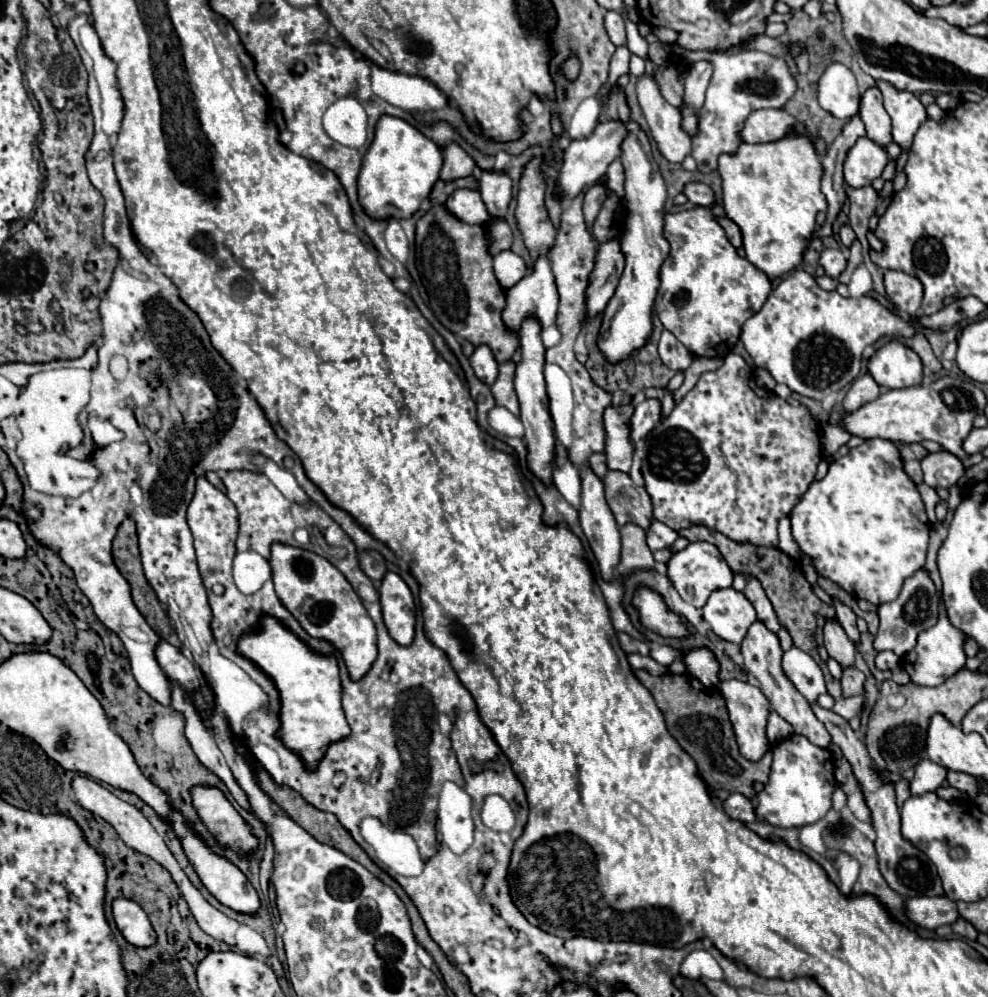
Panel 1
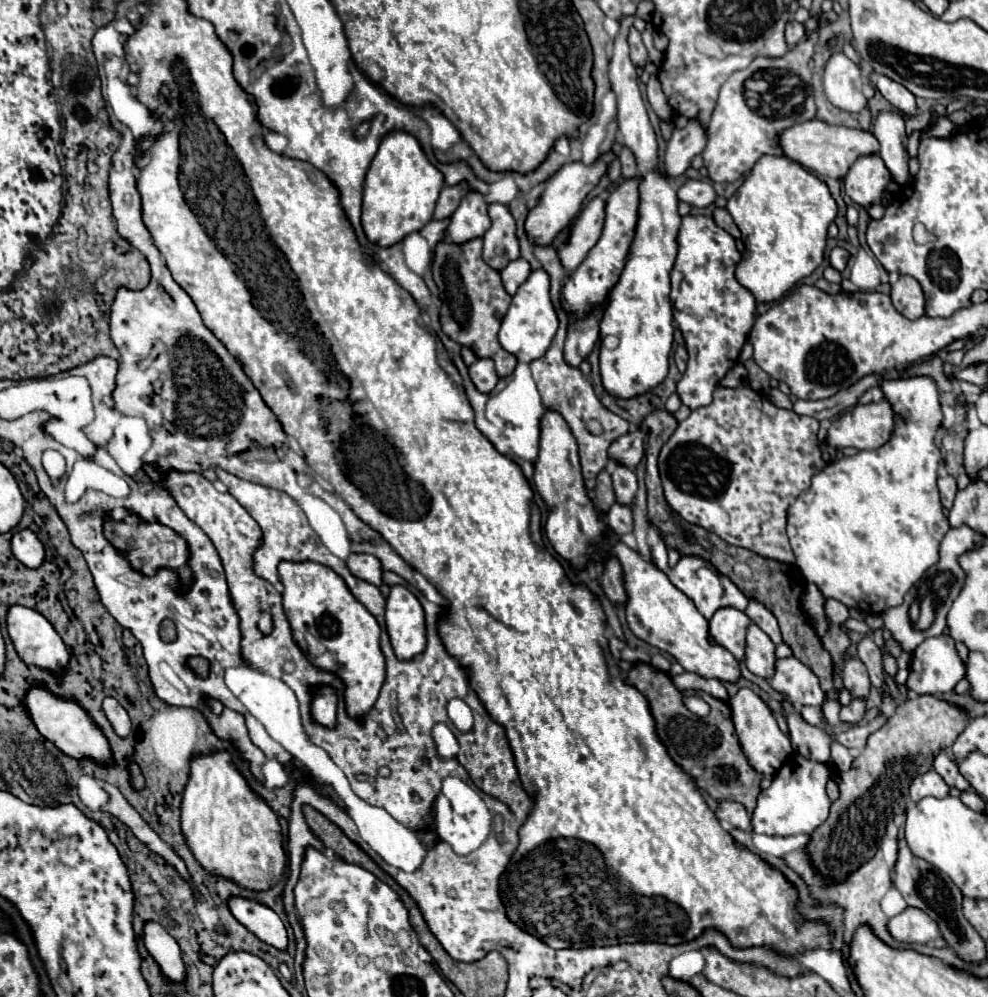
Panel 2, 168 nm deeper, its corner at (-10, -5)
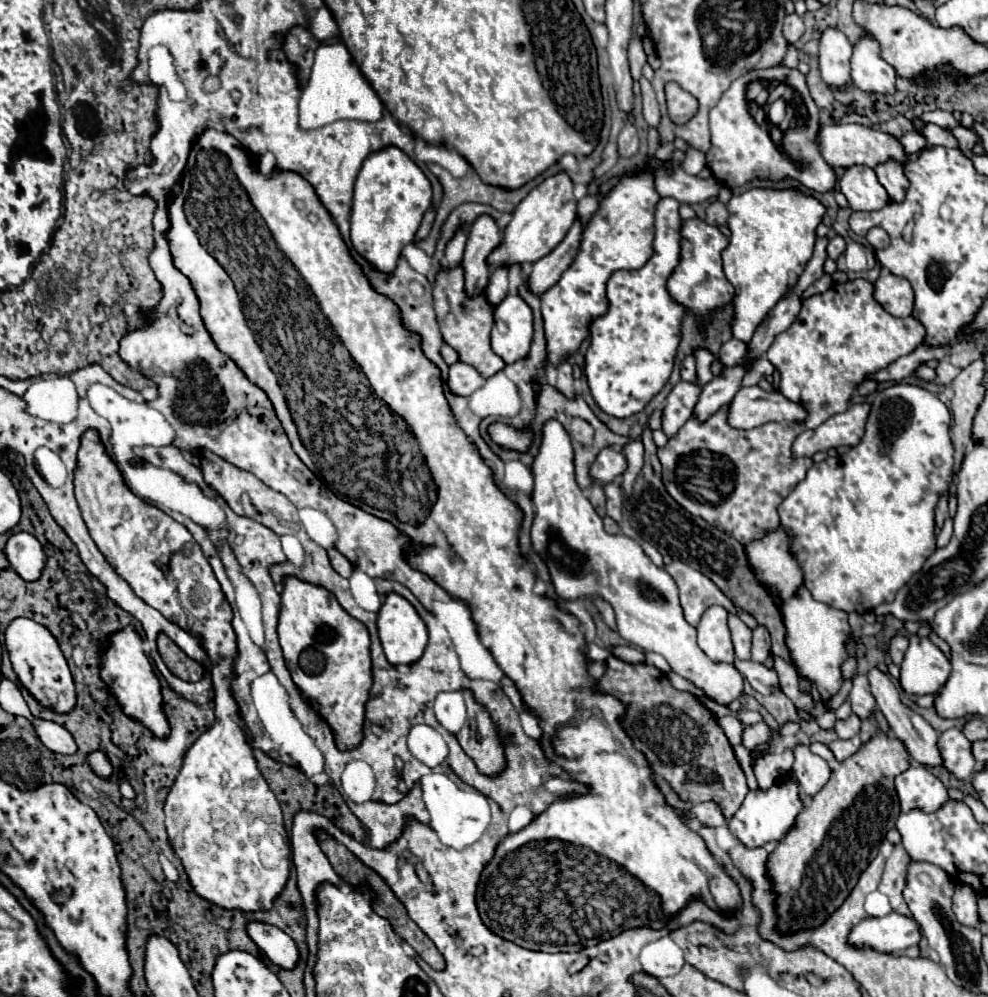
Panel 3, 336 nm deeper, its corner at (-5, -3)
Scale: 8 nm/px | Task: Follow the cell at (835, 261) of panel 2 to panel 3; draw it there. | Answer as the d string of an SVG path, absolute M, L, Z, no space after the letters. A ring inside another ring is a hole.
M834 237L834 239L830 239L830 243L828 243L828 257L830 257L832 261L836 261L836 259L844 253L844 249L846 249L844 239L842 239L842 237Z

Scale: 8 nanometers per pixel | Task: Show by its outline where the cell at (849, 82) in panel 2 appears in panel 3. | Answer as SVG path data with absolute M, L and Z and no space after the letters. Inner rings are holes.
M826 29L820 37L820 73L830 89L842 91L852 83L850 77L852 45L838 29Z

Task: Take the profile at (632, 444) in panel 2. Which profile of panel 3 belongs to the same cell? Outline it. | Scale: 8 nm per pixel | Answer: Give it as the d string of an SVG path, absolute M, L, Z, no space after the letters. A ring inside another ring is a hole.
M604 447L598 453L598 457L590 469L590 475L592 475L592 479L610 483L610 481L614 481L614 477L622 475L626 471L626 467L628 467L628 461L622 451L616 451L612 447Z

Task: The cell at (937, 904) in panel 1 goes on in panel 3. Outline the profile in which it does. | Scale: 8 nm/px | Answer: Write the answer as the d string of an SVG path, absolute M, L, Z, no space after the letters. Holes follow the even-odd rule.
M896 911L884 917L868 917L850 933L850 943L856 947L872 947L884 953L898 953L922 939L916 919Z

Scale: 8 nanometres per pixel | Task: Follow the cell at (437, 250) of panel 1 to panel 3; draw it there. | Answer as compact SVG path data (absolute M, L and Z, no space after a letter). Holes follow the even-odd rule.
M462 265L458 267L442 267L436 275L436 285L434 285L434 309L436 309L436 319L440 325L440 333L444 341L454 347L460 355L462 363L468 363L480 371L482 377L492 377L500 369L506 367L504 359L498 357L492 347L490 347L490 329L494 323L494 305L486 299L484 293L470 297L464 287L464 269Z

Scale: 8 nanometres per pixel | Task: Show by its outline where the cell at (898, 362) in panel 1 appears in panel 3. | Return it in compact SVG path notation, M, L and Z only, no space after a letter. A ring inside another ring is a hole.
M896 383L892 387L882 389L874 403L872 403L872 411L868 417L868 425L866 425L866 435L864 439L852 447L848 453L844 455L836 455L836 457L828 457L822 463L814 463L806 475L806 479L802 483L798 483L798 487L780 503L778 513L780 513L780 523L784 527L784 531L790 537L790 553L796 557L802 573L804 573L804 587L814 595L814 599L842 609L846 613L866 613L872 611L874 607L882 605L882 603L892 603L898 589L902 585L906 585L912 575L916 575L924 561L936 551L936 523L934 523L934 507L940 499L940 495L944 491L948 491L948 481L952 475L952 465L954 465L954 447L950 443L950 411L948 407L930 391L918 387L918 385L908 385L908 383Z

